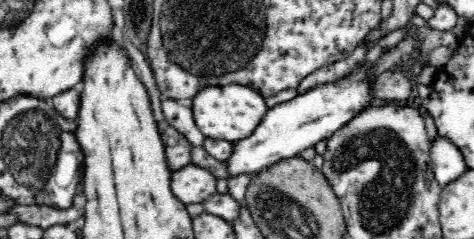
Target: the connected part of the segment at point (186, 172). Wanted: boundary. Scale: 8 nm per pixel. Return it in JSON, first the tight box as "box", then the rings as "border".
{"box":[171,163,217,205],"border":[[[191,163],[171,173],[171,191],[185,205],[202,203],[217,193],[217,178]]]}

